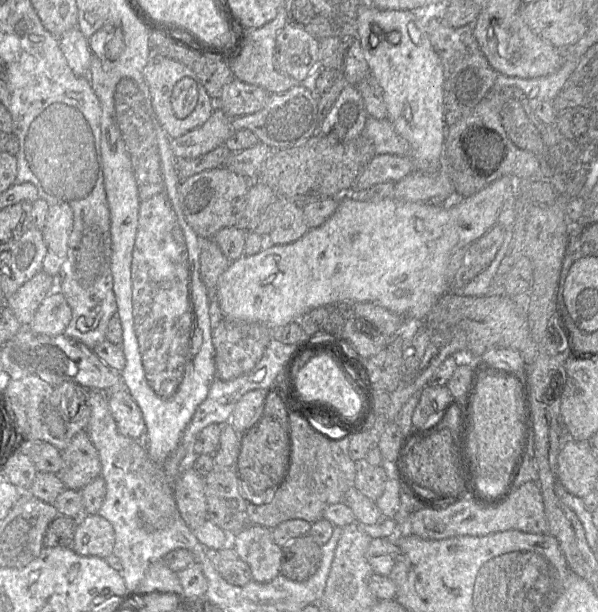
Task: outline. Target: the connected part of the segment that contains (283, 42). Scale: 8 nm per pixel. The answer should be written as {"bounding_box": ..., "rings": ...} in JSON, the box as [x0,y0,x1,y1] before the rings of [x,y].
{"bounding_box":[275,24,320,83],"rings":[[[289,24],[276,38],[275,69],[301,83],[319,65],[320,40]]]}

